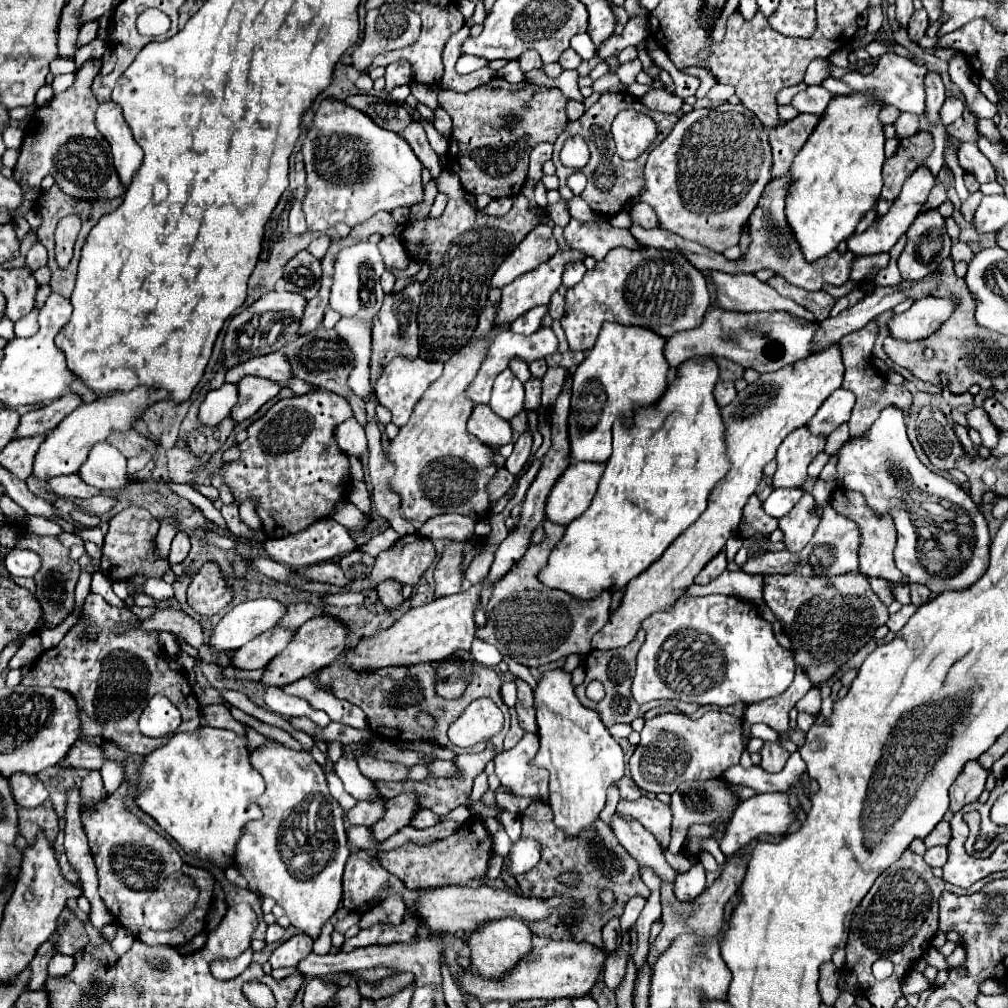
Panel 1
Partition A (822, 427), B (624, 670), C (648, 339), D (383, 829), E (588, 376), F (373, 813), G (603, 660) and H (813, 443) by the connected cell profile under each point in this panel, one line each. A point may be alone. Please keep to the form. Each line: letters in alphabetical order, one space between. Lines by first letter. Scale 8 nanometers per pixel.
A
B G
C E
D
F
H

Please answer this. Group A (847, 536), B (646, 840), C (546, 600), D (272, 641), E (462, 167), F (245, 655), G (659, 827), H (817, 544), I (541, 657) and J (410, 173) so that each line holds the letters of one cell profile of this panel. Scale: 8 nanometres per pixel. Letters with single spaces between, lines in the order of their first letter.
A H
B
C I
D F
E
G
J

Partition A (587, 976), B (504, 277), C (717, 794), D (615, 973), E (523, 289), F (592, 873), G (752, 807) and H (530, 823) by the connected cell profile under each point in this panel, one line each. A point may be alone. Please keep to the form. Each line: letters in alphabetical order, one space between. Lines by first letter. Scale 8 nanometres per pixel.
A
B
C
D
E
F H
G

